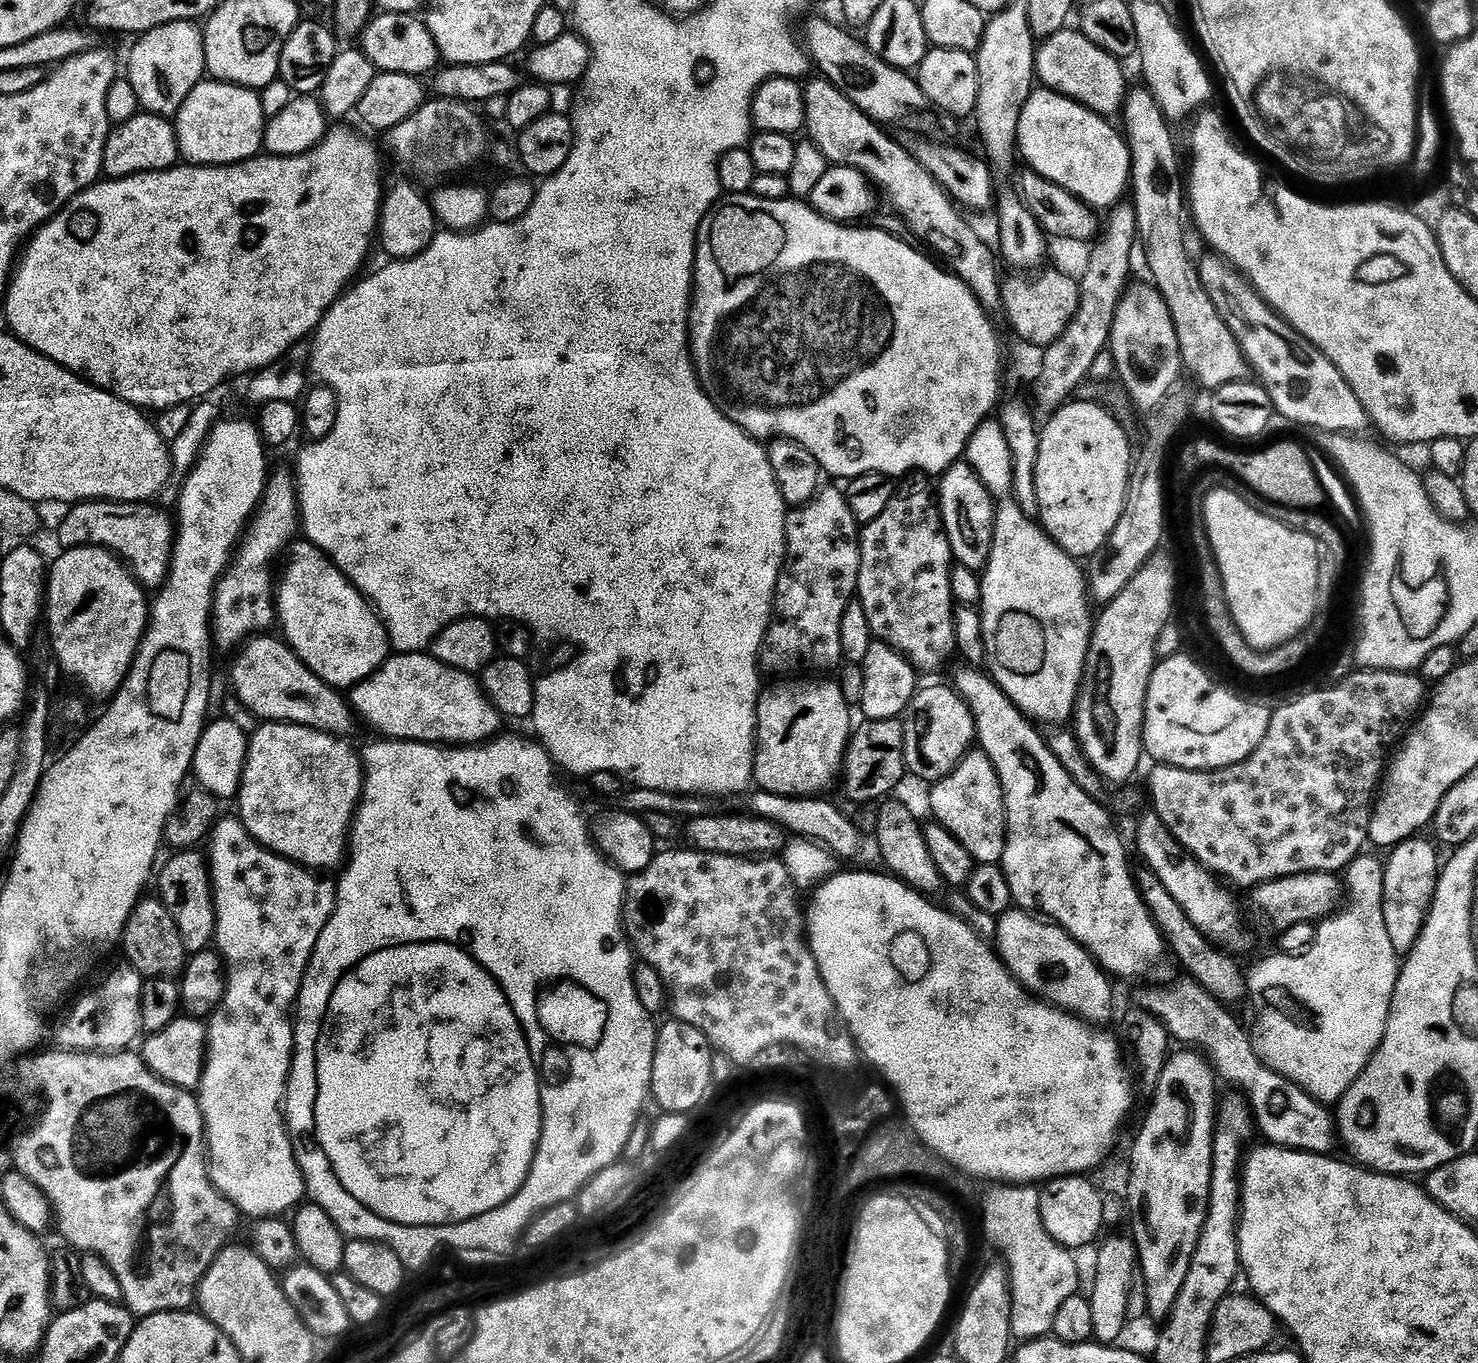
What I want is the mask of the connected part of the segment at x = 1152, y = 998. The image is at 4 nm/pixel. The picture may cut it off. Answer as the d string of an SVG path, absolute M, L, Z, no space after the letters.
M1184 978L1181 984L1172 984L1169 988L1152 988L1149 992L1142 993L1138 1004L1151 1016L1160 1019L1173 1041L1181 1040L1184 1043L1181 1045L1184 1046L1195 1045L1221 1081L1229 1080L1230 1083L1237 1084L1248 1095L1250 1112L1256 1115L1261 1130L1268 1135L1267 1139L1271 1143L1299 1148L1301 1152L1328 1154L1333 1151L1336 1140L1338 1144L1333 1113L1303 1085L1265 1063L1263 1057L1256 1052L1249 1029L1247 1032L1228 1013L1231 1011L1225 1005L1214 1002L1212 995L1202 985L1191 978Z

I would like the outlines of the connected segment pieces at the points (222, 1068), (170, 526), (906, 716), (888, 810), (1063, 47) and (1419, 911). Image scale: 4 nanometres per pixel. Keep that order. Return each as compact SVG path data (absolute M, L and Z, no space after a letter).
M239 818L224 819L217 819L212 826L212 849L207 856L216 906L214 944L224 957L228 978L224 1001L206 1024L208 1046L198 1089L206 1129L206 1152L210 1157L208 1174L213 1186L236 1207L237 1213L244 1215L245 1212L251 1218L280 1218L291 1213L306 1196L304 1175L300 1173L282 1111L288 1075L292 1073L292 1054L296 1051L296 1033L290 1013L300 995L318 938L336 908L336 884L264 848Z
M77 502L67 509L64 521L60 524L60 548L67 550L87 546L104 548L115 554L130 569L141 585L159 586L168 577L168 568L172 565L172 546L174 543L174 520L171 515L159 512L148 502L139 504L117 504L115 502Z
M932 684L929 688L921 687L912 695L907 710L902 714L904 726L904 767L909 773L921 776L927 782L935 782L941 776L947 776L960 762L960 757L973 747L976 735L976 719L968 708L964 697L955 687L944 684Z
M885 799L879 803L876 814L876 844L883 862L889 867L889 873L903 880L905 884L917 892L932 896L941 886L944 879L933 860L929 839L926 837L922 824L909 806L900 800Z
M1065 26L1058 32L1043 37L1042 43L1036 50L1036 75L1039 83L1045 88L1051 88L1053 92L1062 92L1065 96L1088 105L1090 108L1101 114L1119 113L1124 106L1126 93L1126 81L1120 69L1120 61L1117 57L1111 56L1106 50L1102 50L1094 42L1084 37L1083 32L1073 30Z
M1415 840L1395 845L1390 852L1392 857L1384 864L1383 902L1386 930L1390 934L1390 942L1400 954L1406 954L1419 936L1434 892L1432 863L1436 856L1426 841Z

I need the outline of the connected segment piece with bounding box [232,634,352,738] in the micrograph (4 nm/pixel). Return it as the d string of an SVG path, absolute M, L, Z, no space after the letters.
M260 634L249 639L244 649L236 656L232 664L232 688L236 696L264 722L275 722L277 724L301 724L304 728L314 728L317 732L327 732L329 736L337 738L347 737L350 728L349 703L344 700L339 691L331 688L322 678L318 678L306 665L296 657L296 653L288 647L283 639L268 636L272 634Z

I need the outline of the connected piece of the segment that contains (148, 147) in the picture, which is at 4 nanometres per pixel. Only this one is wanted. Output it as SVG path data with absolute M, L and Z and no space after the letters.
M137 114L129 120L117 123L108 133L104 147L103 175L113 180L124 180L127 176L137 176L143 172L164 172L181 163L180 143L176 137L176 125L171 119L151 114Z

